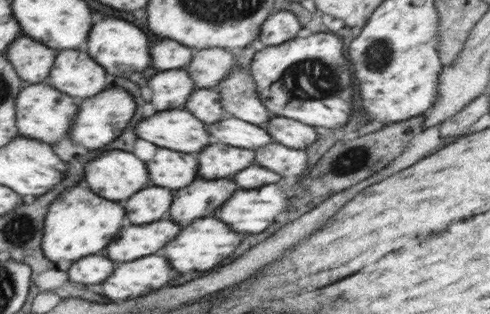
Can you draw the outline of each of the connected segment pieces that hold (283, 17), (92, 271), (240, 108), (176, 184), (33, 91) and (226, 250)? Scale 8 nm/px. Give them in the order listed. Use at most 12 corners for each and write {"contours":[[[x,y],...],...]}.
{"contours":[[[276,12],[263,24],[259,46],[278,46],[302,30],[288,12]],[[86,256],[67,272],[73,284],[104,282],[114,272],[114,262]],[[248,68],[216,88],[227,115],[263,126],[272,114]],[[158,148],[154,184],[180,190],[196,178],[198,158]],[[48,81],[24,82],[18,132],[50,145],[64,140],[77,100]],[[214,216],[160,250],[180,272],[212,270],[240,246]]]}

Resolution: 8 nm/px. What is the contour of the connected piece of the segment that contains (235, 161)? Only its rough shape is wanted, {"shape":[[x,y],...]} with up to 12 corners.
{"shape":[[202,150],[202,178],[228,178],[254,162],[254,150]]}

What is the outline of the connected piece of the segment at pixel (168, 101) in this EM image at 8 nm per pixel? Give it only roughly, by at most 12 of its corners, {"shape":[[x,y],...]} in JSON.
{"shape":[[186,68],[150,77],[156,110],[184,106],[196,88]]}

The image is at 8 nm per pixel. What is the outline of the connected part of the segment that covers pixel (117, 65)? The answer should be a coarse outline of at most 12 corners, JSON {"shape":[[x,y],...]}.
{"shape":[[104,18],[86,51],[114,76],[150,64],[150,42],[138,26]]}

